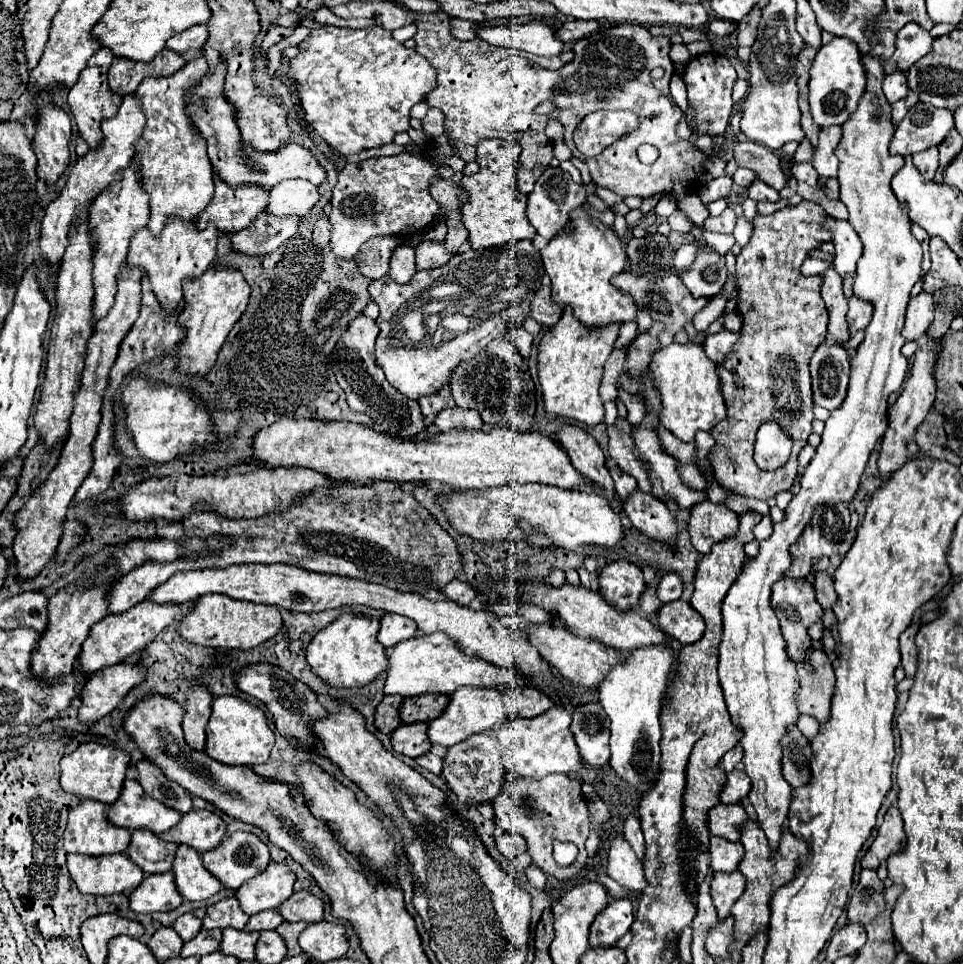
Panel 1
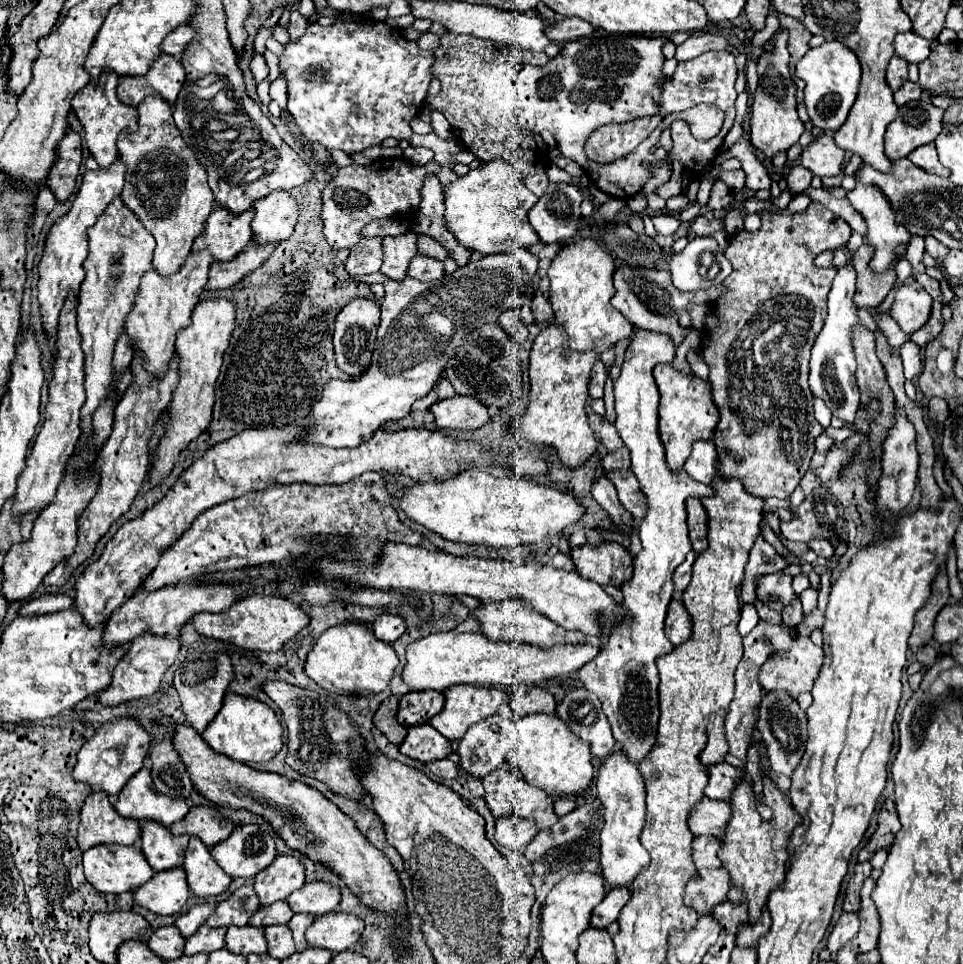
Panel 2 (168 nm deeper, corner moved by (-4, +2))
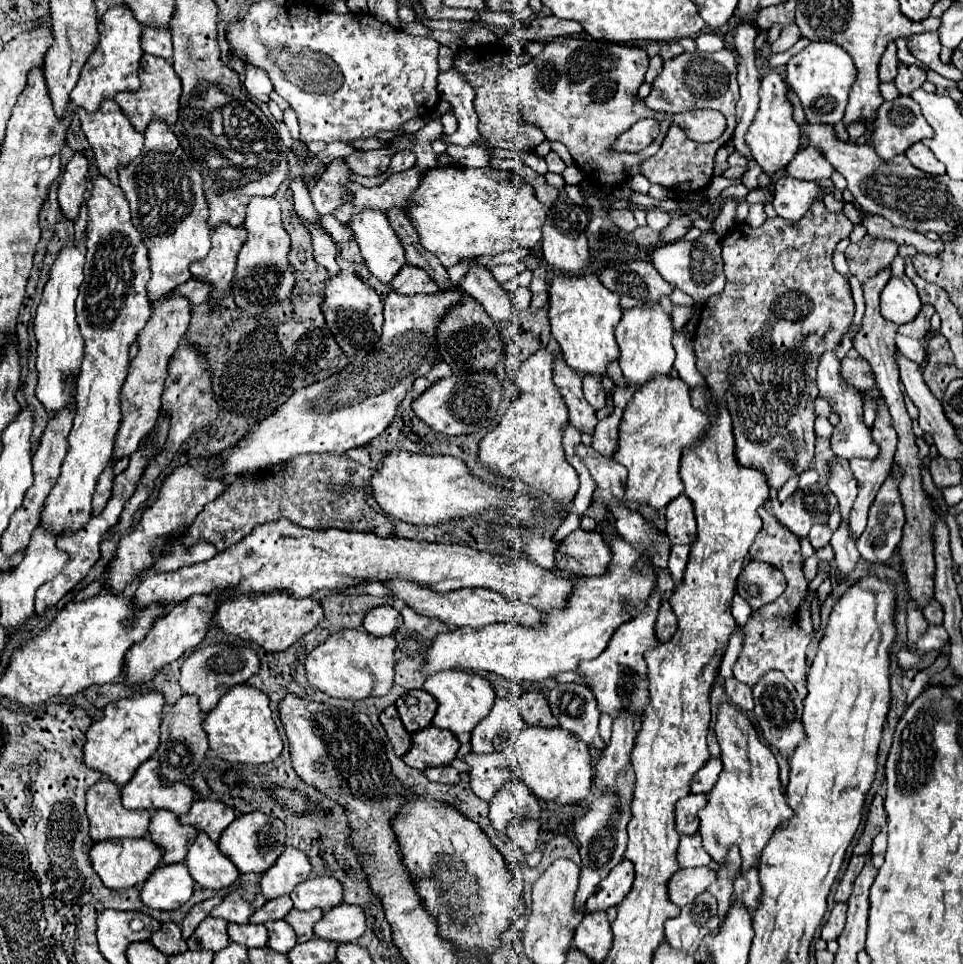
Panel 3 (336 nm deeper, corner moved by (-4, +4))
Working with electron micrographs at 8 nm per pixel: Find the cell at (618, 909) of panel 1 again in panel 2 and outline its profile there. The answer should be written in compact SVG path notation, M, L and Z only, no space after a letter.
M615 888L611 890L603 902L599 906L595 906L595 912L591 914L591 926L593 928L607 928L611 922L619 920L619 912L621 908L627 904L629 900L629 890L627 888Z

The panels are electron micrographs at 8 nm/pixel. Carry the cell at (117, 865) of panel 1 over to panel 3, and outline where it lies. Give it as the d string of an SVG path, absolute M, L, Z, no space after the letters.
M149 838L103 840L103 842L95 842L95 846L91 848L93 870L99 874L103 884L111 890L125 890L143 884L149 878L149 874L161 864L161 860L163 860L163 848Z

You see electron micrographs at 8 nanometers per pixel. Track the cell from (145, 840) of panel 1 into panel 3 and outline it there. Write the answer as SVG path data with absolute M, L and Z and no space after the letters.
M169 810L151 812L149 836L155 844L159 844L165 850L165 856L163 856L165 864L183 862L197 834L199 830L195 830L195 826L183 826L179 818Z

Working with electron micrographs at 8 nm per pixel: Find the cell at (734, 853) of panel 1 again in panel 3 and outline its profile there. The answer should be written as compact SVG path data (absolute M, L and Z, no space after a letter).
M699 834L681 836L679 850L677 850L677 862L679 862L679 868L695 868L695 866L711 864L711 856L703 850Z

